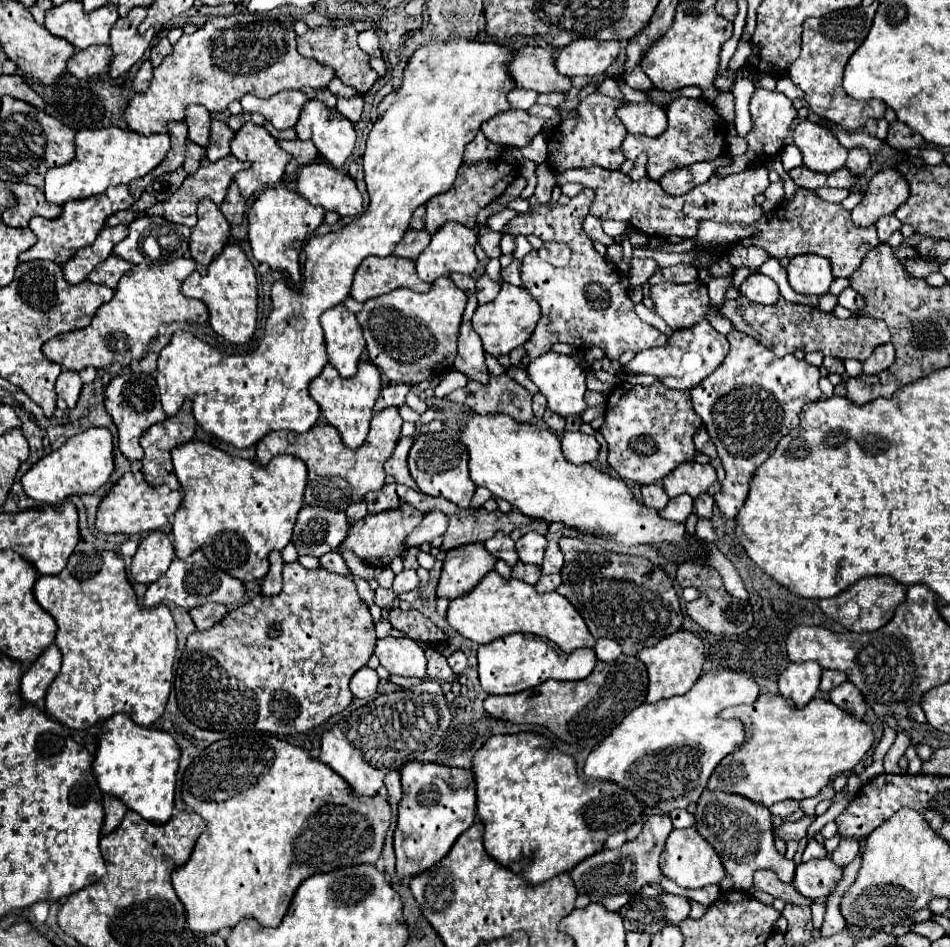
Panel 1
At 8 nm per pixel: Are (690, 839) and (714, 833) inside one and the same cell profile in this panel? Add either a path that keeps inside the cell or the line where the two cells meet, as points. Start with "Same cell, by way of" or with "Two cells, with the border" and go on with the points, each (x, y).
Two cells, with the border (695, 827), (706, 839), (706, 842), (709, 842), (714, 847), (727, 873)

